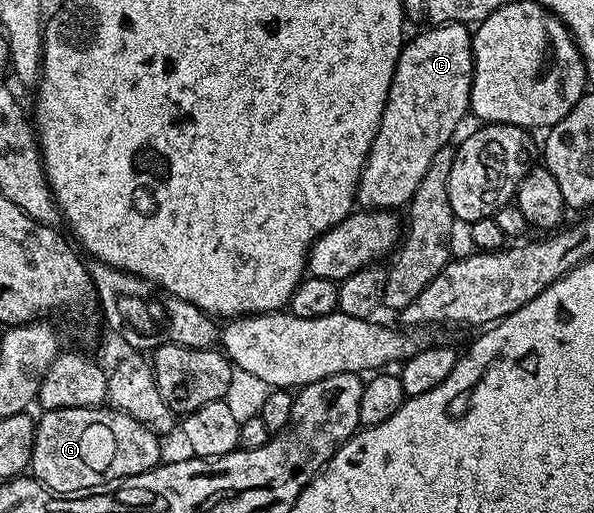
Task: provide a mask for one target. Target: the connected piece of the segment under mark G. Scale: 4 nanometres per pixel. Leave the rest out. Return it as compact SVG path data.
M112 406L99 408L60 408L59 410L45 410L37 420L35 446L31 454L32 479L38 480L44 488L54 494L85 494L90 490L101 490L112 480L124 482L133 476L149 472L162 463L161 444L156 432L147 426L135 422L125 412L118 412Z

